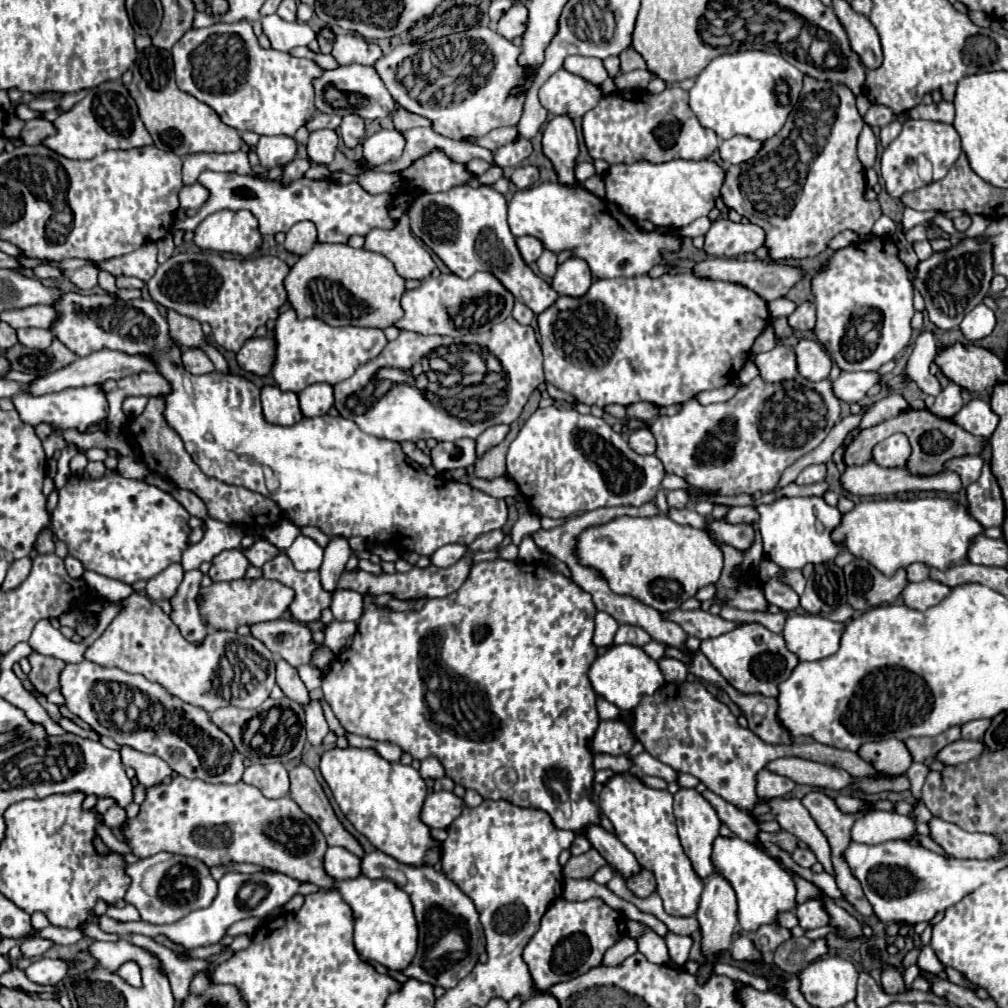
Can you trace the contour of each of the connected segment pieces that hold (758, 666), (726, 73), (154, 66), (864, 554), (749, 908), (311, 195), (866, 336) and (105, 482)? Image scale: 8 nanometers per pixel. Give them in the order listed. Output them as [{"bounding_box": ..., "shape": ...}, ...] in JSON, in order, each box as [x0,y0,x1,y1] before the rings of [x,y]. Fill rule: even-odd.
[{"bounding_box":[700,623,798,697],"shape":[[[744,623],[744,627],[738,627],[728,635],[704,639],[700,651],[720,671],[720,675],[742,695],[760,693],[764,697],[776,697],[778,683],[788,679],[788,675],[798,663],[798,657],[786,647],[784,637],[768,631],[760,623]]]},{"bounding_box":[690,51,804,139],"shape":[[[740,51],[716,57],[690,89],[690,109],[698,121],[712,129],[720,139],[746,135],[750,139],[774,137],[802,91],[804,73],[792,67],[784,57],[766,51]]]},{"bounding_box":[128,47,240,157],"shape":[[[148,47],[138,53],[132,65],[134,79],[128,85],[132,99],[138,105],[138,115],[154,139],[154,145],[164,151],[172,151],[180,157],[186,153],[234,153],[240,151],[240,135],[224,125],[220,117],[198,99],[180,91],[174,81],[174,65],[170,51]],[[138,89],[138,93],[136,93]]]},{"bounding_box":[832,497,984,575],"shape":[[[920,497],[862,501],[842,517],[832,539],[842,541],[854,557],[870,561],[884,575],[894,575],[900,567],[912,563],[924,563],[940,571],[964,565],[968,563],[968,549],[978,535],[984,535],[984,527],[962,503],[946,497]]]},{"bounding_box":[712,837,796,933],"shape":[[[718,837],[712,851],[714,869],[720,871],[734,887],[738,897],[738,923],[744,931],[754,933],[766,923],[776,923],[778,913],[796,909],[796,883],[780,861],[744,839]]]},{"bounding_box":[172,171,394,243],"shape":[[[204,171],[204,175],[200,175],[200,183],[210,191],[208,203],[192,218],[188,217],[183,221],[175,219],[172,231],[179,229],[193,231],[204,217],[220,209],[252,211],[260,223],[262,235],[276,235],[280,231],[286,233],[292,225],[300,221],[312,221],[318,229],[318,243],[348,243],[352,235],[366,235],[374,227],[382,229],[394,227],[392,219],[388,219],[386,209],[388,193],[370,195],[358,183],[340,185],[334,179],[314,181],[308,177],[284,183],[284,181],[262,181],[238,173],[216,173],[216,171]]]},{"bounding_box":[812,237,914,371],"shape":[[[872,237],[838,249],[830,263],[814,275],[812,291],[818,311],[814,333],[842,371],[878,371],[908,345],[912,337],[910,319],[914,315],[914,287],[908,279],[908,269],[898,259],[896,247],[890,237]]]},{"bounding_box":[50,471,188,585],"shape":[[[108,471],[102,479],[84,479],[72,475],[60,489],[60,499],[52,513],[50,527],[54,535],[68,545],[68,553],[76,557],[84,565],[84,569],[132,585],[138,579],[148,581],[168,565],[180,561],[182,551],[188,547],[188,517],[188,511],[166,491],[148,485],[146,481],[126,479],[120,473]]]}]

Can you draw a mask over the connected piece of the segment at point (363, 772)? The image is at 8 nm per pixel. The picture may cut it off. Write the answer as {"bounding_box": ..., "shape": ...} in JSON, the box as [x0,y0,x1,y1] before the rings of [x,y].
{"bounding_box":[320,747,442,867],"shape":[[[336,747],[322,755],[320,771],[322,771],[326,783],[330,785],[332,795],[334,795],[338,807],[342,809],[342,813],[346,815],[346,819],[356,827],[356,831],[366,835],[368,841],[378,851],[394,857],[396,861],[400,861],[404,865],[414,865],[414,867],[434,865],[442,859],[442,843],[430,835],[430,827],[420,819],[428,789],[426,789],[424,779],[412,765],[390,763],[390,761],[382,759],[378,753],[374,753],[372,749],[356,749],[356,747],[338,749]]]}

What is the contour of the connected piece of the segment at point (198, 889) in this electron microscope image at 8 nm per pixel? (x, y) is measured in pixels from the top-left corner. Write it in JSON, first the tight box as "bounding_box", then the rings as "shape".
{"bounding_box":[124,853,218,925],"shape":[[[158,853],[156,861],[166,863],[166,873],[164,873],[162,881],[158,883],[158,893],[156,895],[150,895],[142,885],[144,883],[144,873],[150,867],[154,867],[152,859],[150,861],[142,859],[142,861],[128,867],[128,875],[132,875],[132,883],[130,883],[128,895],[124,895],[124,899],[138,909],[142,921],[148,921],[148,923],[154,923],[154,925],[176,923],[176,921],[184,919],[186,915],[190,915],[192,911],[212,905],[212,901],[216,897],[216,891],[218,891],[218,883],[212,879],[210,869],[204,863],[200,863],[198,859],[192,859],[192,857],[174,855],[174,853]]]}

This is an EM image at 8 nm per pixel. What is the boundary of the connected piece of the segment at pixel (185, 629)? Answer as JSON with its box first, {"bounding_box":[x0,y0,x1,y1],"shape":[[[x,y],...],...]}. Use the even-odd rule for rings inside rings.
{"bounding_box":[172,569,206,643],"shape":[[[192,569],[186,571],[184,581],[180,585],[180,591],[176,593],[176,599],[172,599],[172,619],[174,623],[180,627],[182,635],[192,641],[192,643],[200,643],[200,639],[204,639],[206,635],[206,627],[202,623],[198,605],[194,601],[198,589],[200,589],[200,579],[204,577],[204,573],[200,569]]]}

